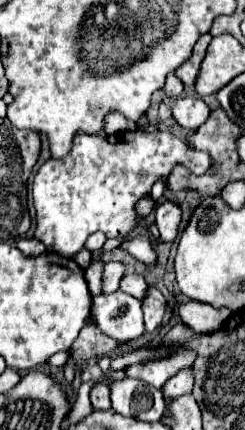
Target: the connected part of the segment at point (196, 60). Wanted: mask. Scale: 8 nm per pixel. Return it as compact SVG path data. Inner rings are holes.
M210 33L202 35L200 41L194 45L190 59L186 63L182 63L180 69L176 69L176 75L184 83L186 89L194 89L194 83L196 83L196 77L200 73L200 65L202 65L202 59L204 59L204 53L206 53L206 47L208 47L210 39L212 39Z

